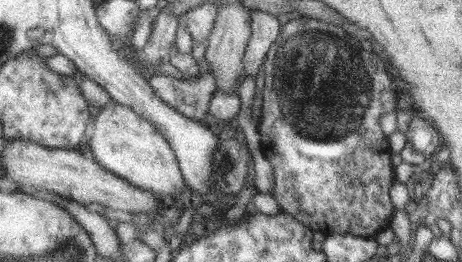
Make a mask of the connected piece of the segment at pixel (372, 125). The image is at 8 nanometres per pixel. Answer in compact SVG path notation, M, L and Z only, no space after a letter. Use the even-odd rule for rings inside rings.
M303 16L287 21L270 44L262 62L265 74L263 102L256 129L260 134L262 155L272 166L274 187L271 194L281 212L290 214L309 230L318 230L324 235L349 233L372 240L377 232L389 227L394 212L388 195L389 187L395 181L394 168L391 167L389 154L381 153L381 141L387 140L387 137L382 133L378 120L382 114L395 111L396 96L385 68L375 66L377 56L369 52L363 52L363 56L369 58L362 62L362 44L346 34L339 25ZM319 142L343 142L345 148L337 156L329 150L331 160L339 162L319 162Z

